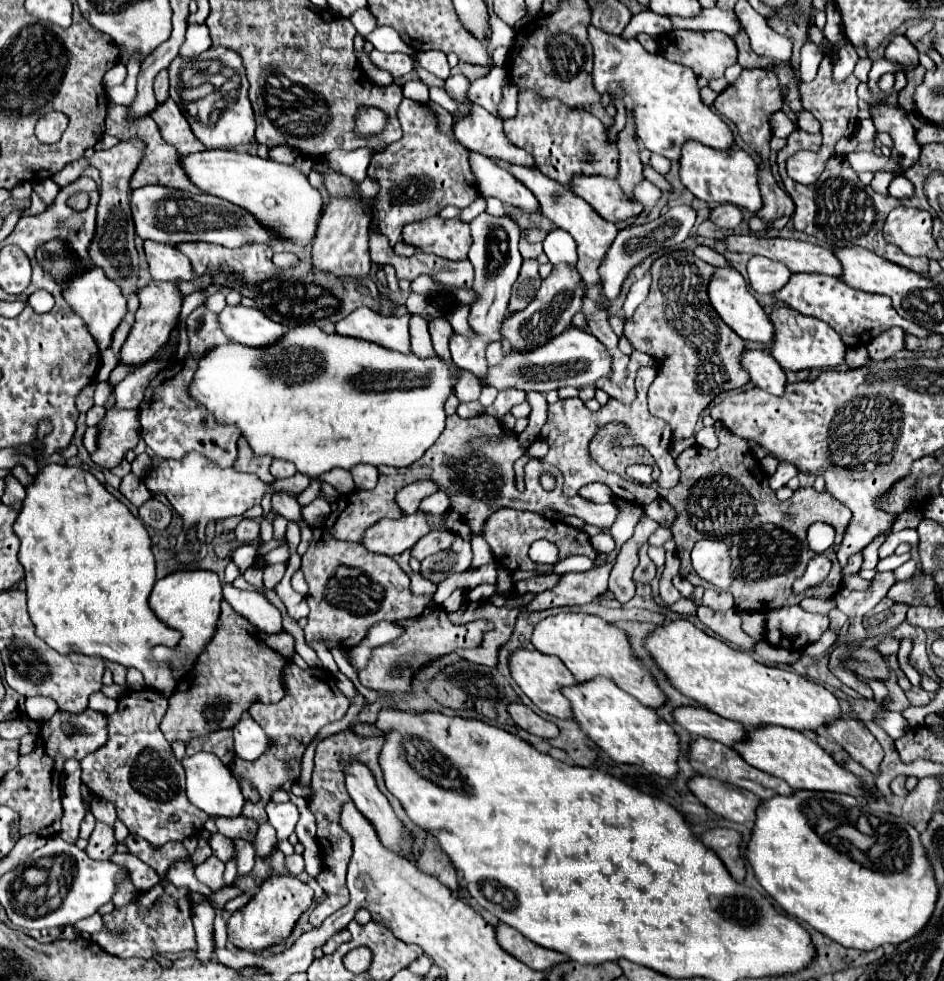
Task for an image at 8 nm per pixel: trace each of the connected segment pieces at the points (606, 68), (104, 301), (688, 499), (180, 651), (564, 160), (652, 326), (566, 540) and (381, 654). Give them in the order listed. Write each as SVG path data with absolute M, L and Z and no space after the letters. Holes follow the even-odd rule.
M593 25L587 27L589 41L593 45L593 85L595 89L605 95L611 95L611 101L623 101L627 113L633 113L633 123L635 123L635 135L637 141L649 149L655 151L667 159L679 159L681 155L681 145L687 139L697 139L709 147L715 149L729 149L735 145L731 129L723 123L723 119L707 105L701 103L699 97L699 87L697 87L697 75L679 63L673 63L657 53L649 53L637 39L623 39L621 35L609 35L601 29L595 29Z
M51 239L49 243L43 243L41 247L37 247L35 251L35 259L37 263L41 263L41 267L53 275L53 279L57 279L57 283L61 283L65 301L73 307L73 311L85 319L89 333L93 335L95 343L99 345L99 349L107 349L111 343L111 335L117 329L117 325L121 323L123 315L127 313L127 301L121 295L121 289L105 277L105 273L99 267L81 267L81 259L79 255L75 255L69 245L63 239Z
M716 421L714 424L719 439L717 449L707 449L701 445L687 447L677 459L677 467L681 469L679 485L673 489L659 489L659 495L669 501L675 511L677 519L671 527L675 543L677 543L677 557L681 561L679 575L685 577L691 585L709 587L691 567L691 549L693 543L699 539L721 539L727 543L731 557L733 557L733 585L729 593L735 597L735 607L739 611L769 611L781 605L797 605L803 597L811 593L795 595L791 593L791 583L803 573L807 561L815 555L809 551L805 533L809 525L823 521L835 527L835 545L841 543L851 511L831 497L827 491L817 493L813 487L797 489L793 497L781 503L771 491L767 483L767 473L753 459L753 453L747 445L747 439L733 435L727 427ZM785 511L793 515L791 521L783 521Z
M179 571L171 573L165 579L159 579L151 591L149 607L157 615L159 621L163 621L167 627L181 633L181 639L175 647L153 647L151 655L157 661L169 663L171 671L191 671L197 655L205 649L205 643L209 643L209 635L213 635L213 627L217 627L217 615L219 603L221 603L221 581L213 571Z
M533 91L519 93L519 111L515 117L503 121L507 139L533 155L537 169L555 179L557 183L571 187L575 175L605 175L617 177L619 151L617 143L609 141L609 133L603 123L589 111L571 109L561 101L539 99Z
M667 251L651 265L653 283L649 289L649 299L645 299L633 319L627 319L625 323L625 335L631 341L631 345L643 353L649 353L657 357L661 373L657 373L655 381L649 387L649 411L665 419L671 425L673 439L683 441L695 437L695 425L701 415L701 411L715 399L715 395L731 389L739 389L745 383L749 383L749 375L743 371L739 357L745 349L743 339L731 331L715 313L715 309L709 303L707 297L707 283L713 273L713 267L693 255L693 251Z
M507 507L493 511L493 515L489 515L489 519L485 521L483 537L489 543L489 547L495 555L495 561L509 571L521 569L521 571L545 573L545 563L535 563L527 555L531 543L537 539L547 539L547 541L555 543L559 549L559 561L569 555L587 555L589 559L597 559L597 551L591 547L589 535L585 531L575 529L563 521L557 521L557 519L545 519L543 515L533 513L533 511L517 511L517 509L507 509Z
M437 607L429 617L425 619L407 619L401 621L405 625L405 633L397 637L391 643L385 643L381 647L373 649L373 655L365 669L357 673L359 683L367 689L379 689L379 691L409 691L409 677L413 671L417 671L423 663L429 659L435 659L439 655L451 653L459 647L479 647L481 635L489 629L493 629L487 621L473 621L467 625L453 625L447 619L447 613L443 607Z

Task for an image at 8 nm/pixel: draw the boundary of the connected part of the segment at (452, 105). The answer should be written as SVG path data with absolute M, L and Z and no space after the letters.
M431 89L431 101L439 103L441 107L445 107L449 113L459 113L463 115L467 111L467 107L463 103L455 103L443 89Z

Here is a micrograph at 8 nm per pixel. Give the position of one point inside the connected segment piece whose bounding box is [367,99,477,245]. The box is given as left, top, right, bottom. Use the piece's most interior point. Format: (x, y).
(424, 171)

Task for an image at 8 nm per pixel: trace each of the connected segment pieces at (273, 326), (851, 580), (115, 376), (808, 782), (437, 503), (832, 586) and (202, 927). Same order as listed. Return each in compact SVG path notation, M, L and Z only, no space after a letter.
M243 303L227 305L219 313L219 327L235 343L249 347L271 345L285 333L285 327L267 319L265 313L257 311L257 307L245 307Z
M851 574L844 578L843 585L850 590L867 590L870 587L871 582L871 580L860 578L859 574Z
M119 363L119 365L111 371L111 377L109 377L111 387L115 387L115 385L117 385L117 381L121 381L127 373L133 373L133 371L137 371L137 369L145 367L145 365L147 365L147 363L135 363L133 367L129 367L129 365L125 365L125 363Z
M759 725L757 729L749 729L749 741L737 743L735 749L751 767L787 781L793 789L835 791L835 793L847 793L855 797L863 795L859 779L849 771L841 769L825 749L821 749L811 737L807 737L801 731L785 729L779 725L765 725L765 727Z
M435 491L433 495L425 497L421 501L421 511L425 513L445 513L449 509L449 495L445 495L445 491Z
M823 553L823 555L827 559L831 559L833 569L831 569L829 577L823 581L823 597L819 597L819 599L831 599L839 591L839 587L841 587L841 565L839 565L835 553Z
M199 903L193 907L193 925L195 925L195 937L197 937L195 957L199 961L213 959L213 943L215 943L213 921L215 921L215 911L207 903Z

